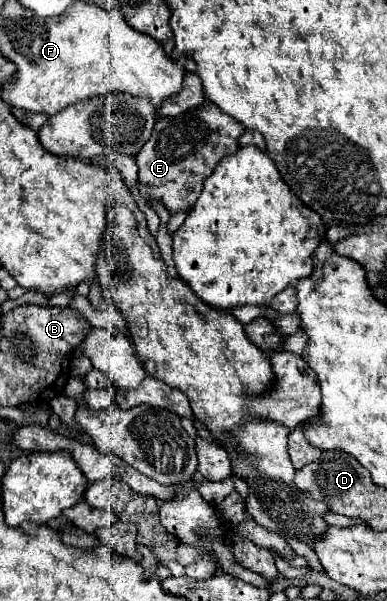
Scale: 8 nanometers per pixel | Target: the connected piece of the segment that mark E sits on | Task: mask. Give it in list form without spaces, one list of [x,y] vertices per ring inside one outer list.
[[[203,103],[201,107],[177,117],[157,119],[151,139],[137,153],[141,195],[145,199],[161,199],[169,213],[191,209],[201,193],[205,177],[213,173],[215,165],[229,153],[229,149],[231,153],[239,149],[237,139],[241,133],[241,123],[229,115],[223,115],[213,103]]]

